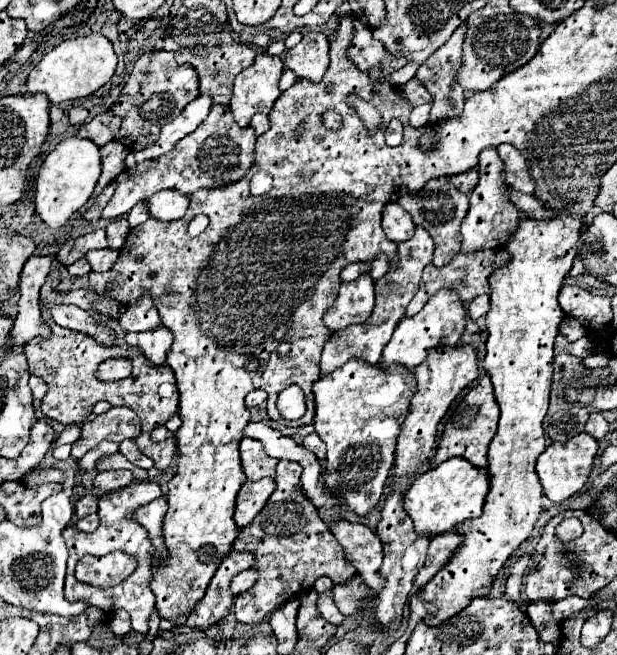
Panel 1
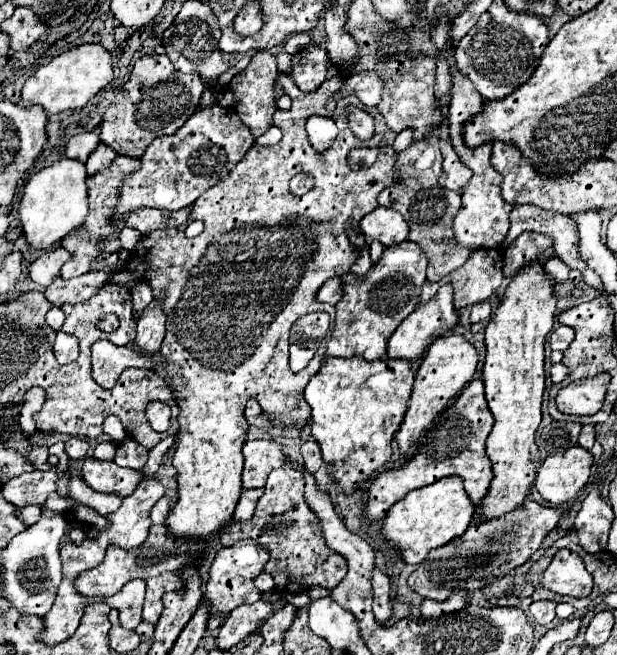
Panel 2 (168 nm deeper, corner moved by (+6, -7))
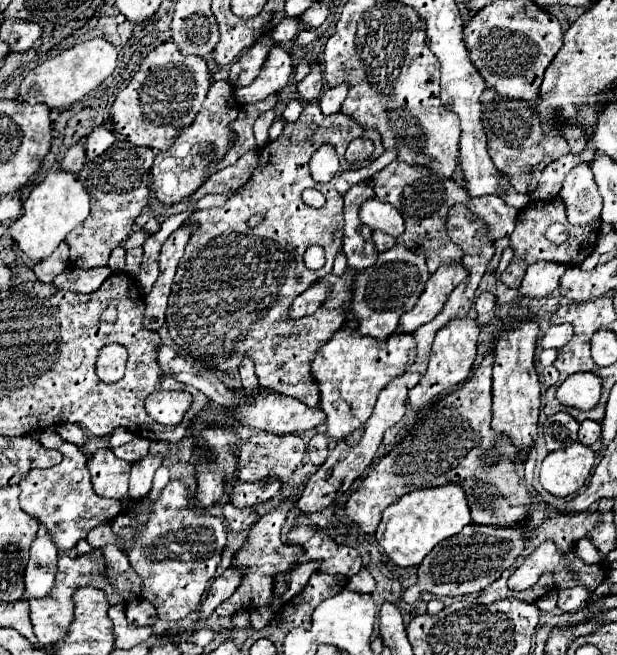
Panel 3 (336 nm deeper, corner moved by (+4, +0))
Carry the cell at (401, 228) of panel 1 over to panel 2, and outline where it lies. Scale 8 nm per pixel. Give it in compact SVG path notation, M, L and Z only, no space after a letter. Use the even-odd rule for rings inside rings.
M377 207L369 215L365 215L361 219L359 227L361 227L361 233L369 241L377 239L385 247L403 243L409 233L409 227L407 227L403 215L399 215L395 209L387 209L387 207Z

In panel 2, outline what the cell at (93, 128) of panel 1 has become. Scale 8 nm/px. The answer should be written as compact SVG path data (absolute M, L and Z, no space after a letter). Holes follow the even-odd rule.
M89 131L89 133L81 133L81 135L75 135L69 139L67 147L65 147L65 157L69 159L77 159L81 163L87 161L87 157L91 155L91 151L99 145L99 133L95 131Z

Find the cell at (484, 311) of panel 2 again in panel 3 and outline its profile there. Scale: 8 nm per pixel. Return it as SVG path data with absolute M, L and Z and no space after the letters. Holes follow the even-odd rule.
M481 292L479 298L477 298L477 302L475 302L477 314L489 312L489 310L493 310L493 306L495 306L495 296L491 292Z

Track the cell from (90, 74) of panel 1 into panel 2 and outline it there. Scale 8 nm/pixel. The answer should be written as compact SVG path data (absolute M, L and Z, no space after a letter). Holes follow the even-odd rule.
M79 45L75 49L57 55L55 59L51 59L51 63L37 69L25 81L21 105L43 105L49 115L81 109L111 79L113 79L113 65L109 51L103 45Z

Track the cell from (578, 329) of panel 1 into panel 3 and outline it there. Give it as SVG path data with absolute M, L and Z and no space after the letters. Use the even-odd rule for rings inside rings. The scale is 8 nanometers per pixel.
M557 324L551 326L543 338L541 338L541 346L543 348L563 348L573 336L573 326L571 324Z

